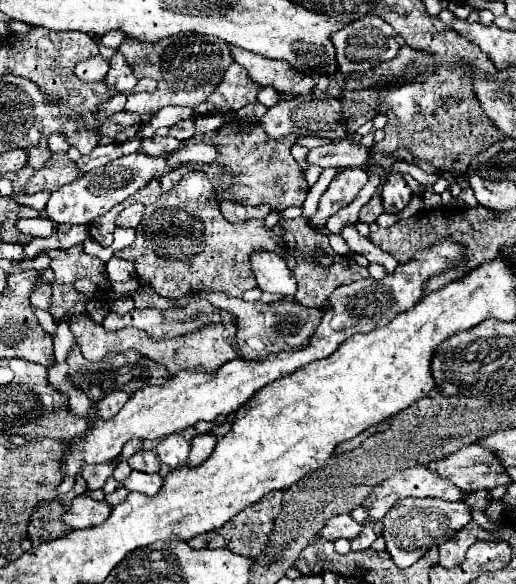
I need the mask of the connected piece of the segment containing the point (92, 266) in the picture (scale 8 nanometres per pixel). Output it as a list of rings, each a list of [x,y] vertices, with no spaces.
[[[81,243],[73,245],[71,249],[57,249],[45,253],[51,259],[51,269],[57,283],[69,283],[69,277],[87,277],[99,291],[105,289],[105,283],[109,281],[105,263],[93,255],[87,255]]]

